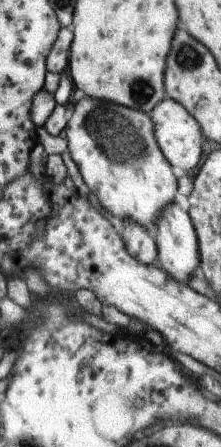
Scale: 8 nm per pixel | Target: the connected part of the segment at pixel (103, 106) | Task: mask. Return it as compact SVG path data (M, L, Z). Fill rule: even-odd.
M83 95L72 104L72 108L69 110L66 125L63 128L63 137L66 140L65 150L69 153L69 158L73 160L81 176L87 172L87 168L97 168L97 172L101 170L101 174L103 174L103 166L87 166L87 162L83 162L89 154L89 150L85 150L85 144L91 142L93 146L99 148L99 152L111 164L107 168L109 172L119 170L119 164L127 164L127 150L129 150L129 154L133 158L133 172L137 172L139 176L143 174L145 178L151 178L151 182L155 184L153 190L155 190L157 198L155 198L153 204L131 204L131 208L125 202L119 202L119 204L111 202L115 206L107 208L107 210L109 212L119 210L117 218L131 219L153 233L158 216L166 210L166 204L173 203L173 200L175 200L173 196L176 192L176 179L171 174L170 164L156 145L150 115L126 106Z

